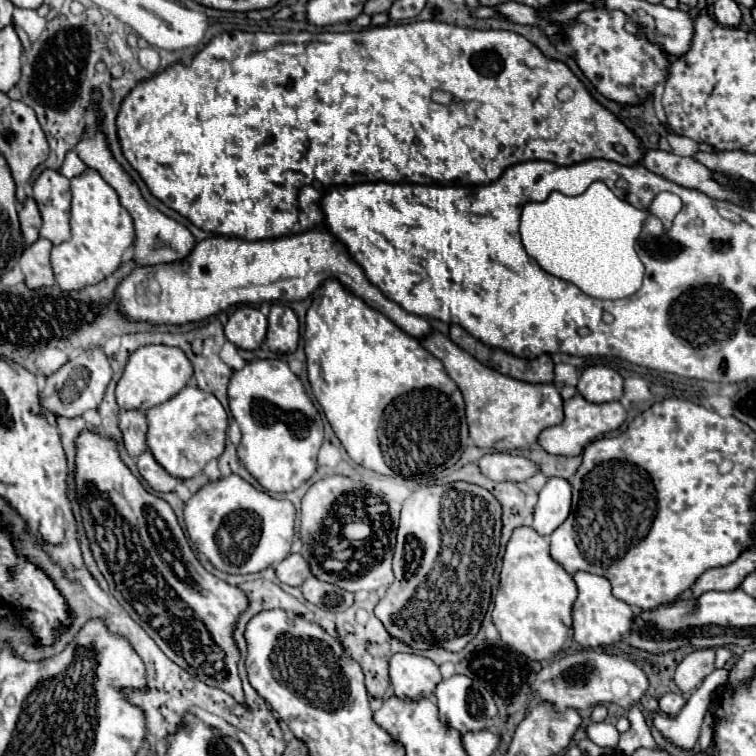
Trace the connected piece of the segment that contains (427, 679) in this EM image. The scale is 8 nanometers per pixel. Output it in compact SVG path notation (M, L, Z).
M393 653L389 657L389 677L395 695L403 701L429 697L441 681L439 667L415 653Z

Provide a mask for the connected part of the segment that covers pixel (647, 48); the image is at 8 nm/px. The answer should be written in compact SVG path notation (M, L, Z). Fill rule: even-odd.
M593 9L579 13L577 23L563 27L563 31L567 43L575 49L577 65L587 75L587 79L597 87L597 91L617 103L637 105L655 91L655 85L659 81L667 79L669 61L659 45L649 43L643 35L635 37L627 33L623 29L627 21L631 19L621 11Z

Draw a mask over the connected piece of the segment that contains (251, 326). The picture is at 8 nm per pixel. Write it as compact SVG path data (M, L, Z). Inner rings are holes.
M237 307L225 325L225 337L241 349L259 349L265 341L267 317L255 307Z

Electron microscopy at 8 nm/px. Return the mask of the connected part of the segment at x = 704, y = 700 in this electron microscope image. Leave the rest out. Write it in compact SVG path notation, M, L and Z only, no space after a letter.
M713 669L701 685L689 695L687 703L679 711L677 717L667 717L663 713L653 715L653 725L681 749L693 749L699 739L699 729L703 717L711 705L711 697L727 683L727 669Z

